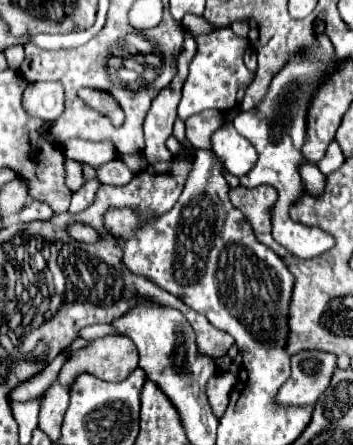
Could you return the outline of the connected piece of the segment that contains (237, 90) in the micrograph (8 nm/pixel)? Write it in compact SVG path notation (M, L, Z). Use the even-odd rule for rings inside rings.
M218 28L212 34L198 36L198 52L190 64L188 80L184 82L182 100L177 108L177 115L183 121L206 109L230 110L232 106L240 106L248 84L254 74L244 66L242 56L248 50L248 40L236 36L230 28Z

